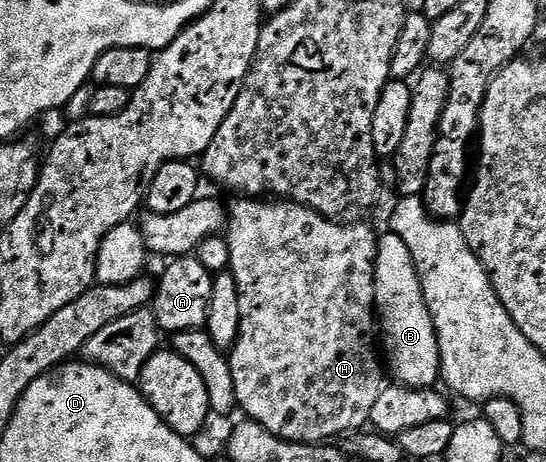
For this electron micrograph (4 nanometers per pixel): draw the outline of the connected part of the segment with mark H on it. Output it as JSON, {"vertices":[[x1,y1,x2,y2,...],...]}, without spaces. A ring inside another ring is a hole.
{"vertices":[[240,196,233,206,229,205,226,210,226,237,228,239,228,247,230,248,230,256,232,264,230,273,234,280,237,281,238,301,241,309,241,326,237,334,235,345,230,350,228,363,230,364,230,372,234,376,234,392,236,393,236,405,241,411,245,410,247,417,253,422,262,424,262,428,266,428,270,432,274,432,279,438,290,439,292,442,310,442,313,444,323,443,325,440,336,440,341,436,351,435,353,432,359,431,361,428,369,425,372,417,372,409,374,403,378,401,378,396,384,391,386,385,386,370,382,365,382,354,378,349,378,319,376,317,376,244,378,241,377,231,372,231,364,222,348,222,343,226,343,221,337,220,335,217,320,214,317,210,312,210,309,206,304,206,301,202,293,200,265,200,260,196]]}

